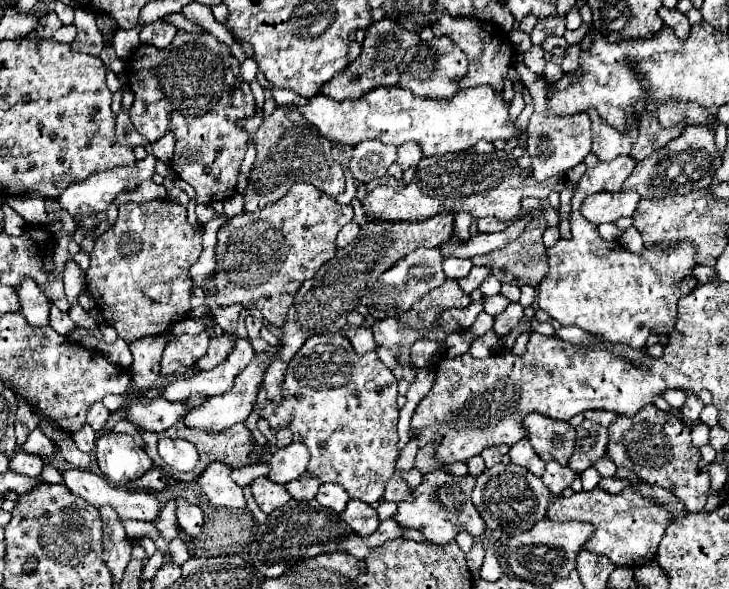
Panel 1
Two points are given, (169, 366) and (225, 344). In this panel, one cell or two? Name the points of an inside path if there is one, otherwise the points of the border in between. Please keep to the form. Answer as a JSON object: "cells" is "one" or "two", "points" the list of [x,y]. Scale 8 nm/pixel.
{"cells":"two","points":[[195,370],[196,363],[203,356],[205,356],[207,350],[209,349],[209,342],[212,338],[212,334]]}

